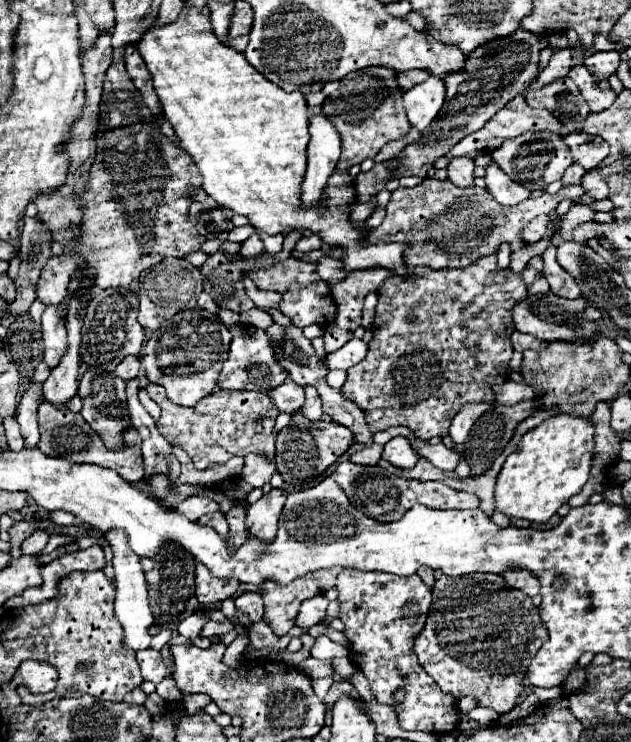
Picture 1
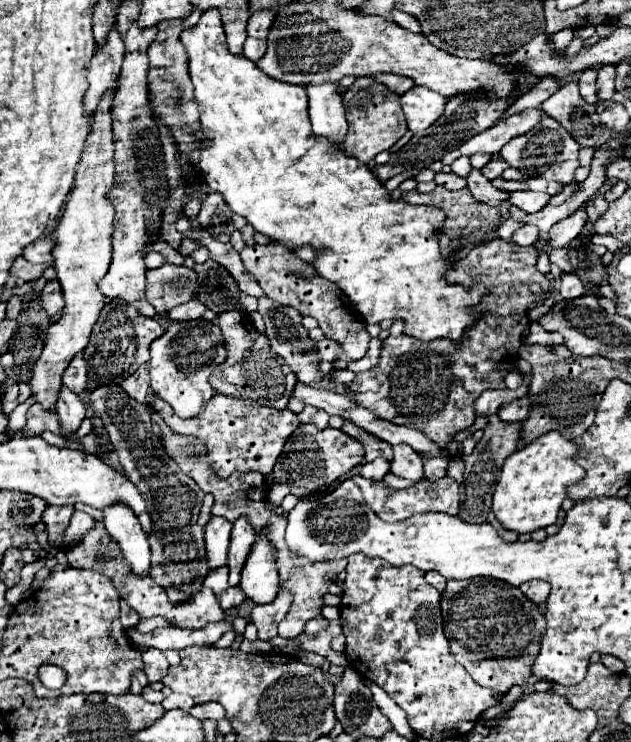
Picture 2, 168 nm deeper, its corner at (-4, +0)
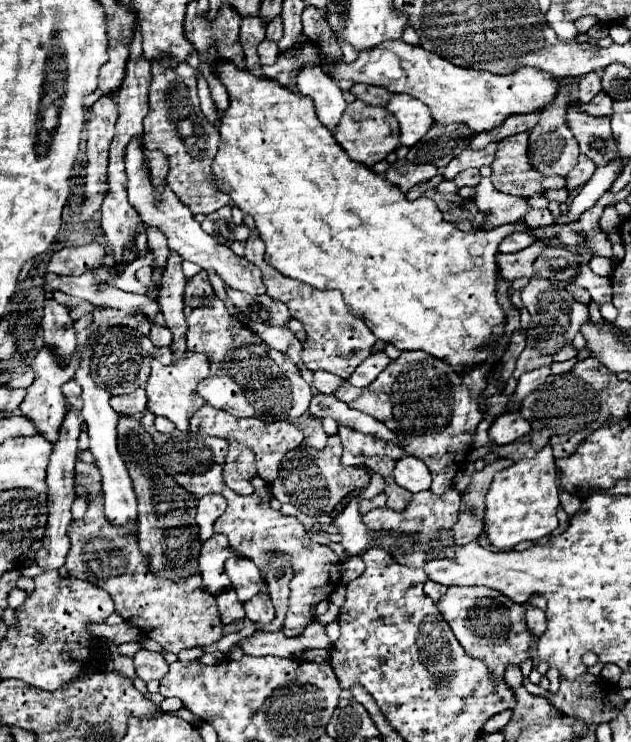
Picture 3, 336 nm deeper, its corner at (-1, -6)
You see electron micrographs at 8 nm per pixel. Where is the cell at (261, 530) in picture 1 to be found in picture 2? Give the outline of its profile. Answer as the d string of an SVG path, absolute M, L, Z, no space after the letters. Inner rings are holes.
M266 530L256 538L252 552L242 570L240 588L246 598L254 604L270 604L278 594L278 570L276 570L276 554L270 542L266 542Z

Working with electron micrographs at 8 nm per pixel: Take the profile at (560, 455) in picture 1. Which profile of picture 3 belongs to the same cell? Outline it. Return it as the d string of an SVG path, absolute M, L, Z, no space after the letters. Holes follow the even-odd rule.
M551 446L537 452L533 460L519 460L513 466L495 474L491 488L487 492L487 512L485 512L485 532L489 542L499 548L513 548L525 540L539 540L549 536L557 528L557 466Z

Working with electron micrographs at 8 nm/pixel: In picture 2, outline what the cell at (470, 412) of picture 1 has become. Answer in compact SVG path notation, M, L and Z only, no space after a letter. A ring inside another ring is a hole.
M524 374L522 384L516 390L504 388L504 390L486 390L486 392L482 392L478 402L474 404L476 414L478 416L490 416L490 414L496 414L502 404L524 398L528 394L528 388L530 388L530 378L532 378L532 374Z

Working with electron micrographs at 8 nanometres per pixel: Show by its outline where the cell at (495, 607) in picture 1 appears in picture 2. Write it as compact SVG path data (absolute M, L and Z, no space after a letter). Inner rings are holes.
M450 580L442 592L442 600L458 600L458 610L462 610L462 622L446 624L446 636L456 640L450 642L450 650L458 662L466 666L474 682L504 694L514 684L524 684L532 676L532 664L540 650L540 638L544 634L546 620L540 608L530 604L518 588L512 588L502 580Z

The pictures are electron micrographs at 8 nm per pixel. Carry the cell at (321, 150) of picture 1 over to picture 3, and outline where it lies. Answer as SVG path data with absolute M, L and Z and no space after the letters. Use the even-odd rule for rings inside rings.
M307 66L297 74L297 90L315 102L315 114L331 132L337 128L347 102L341 88L319 66Z

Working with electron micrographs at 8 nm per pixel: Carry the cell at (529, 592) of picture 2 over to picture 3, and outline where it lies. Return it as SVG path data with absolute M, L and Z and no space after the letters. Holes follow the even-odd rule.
M525 602L523 606L525 606L525 612L527 612L527 616L525 616L527 626L539 638L545 632L545 612L539 610L539 608L535 608L535 606L531 606L529 602Z

